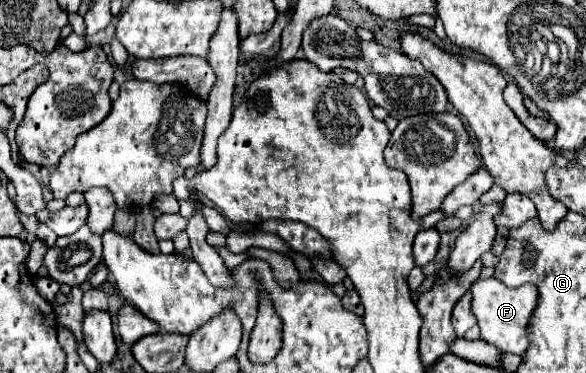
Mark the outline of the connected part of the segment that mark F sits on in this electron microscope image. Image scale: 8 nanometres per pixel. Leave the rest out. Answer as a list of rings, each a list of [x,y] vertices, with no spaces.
[[[495,277],[489,279],[477,279],[471,285],[471,309],[477,317],[477,323],[481,327],[481,337],[489,343],[493,343],[497,349],[501,349],[503,353],[517,353],[523,355],[529,347],[529,339],[527,339],[527,325],[529,319],[537,307],[537,287],[535,285],[521,285],[521,287],[507,287],[505,283],[501,283]]]

